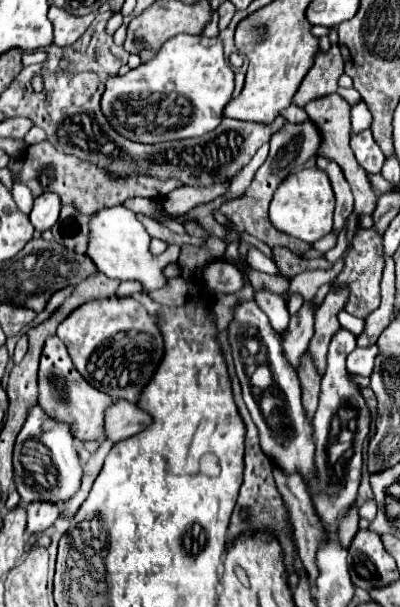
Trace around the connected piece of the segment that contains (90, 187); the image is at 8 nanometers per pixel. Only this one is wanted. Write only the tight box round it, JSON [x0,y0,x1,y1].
[16,141,182,215]

